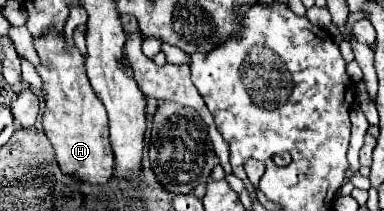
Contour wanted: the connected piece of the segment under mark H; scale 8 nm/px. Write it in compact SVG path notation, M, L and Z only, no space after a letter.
M65 34L61 36L37 36L33 46L39 54L39 64L35 66L37 74L43 80L43 130L55 148L55 158L61 170L69 176L77 176L91 184L107 182L113 174L113 150L109 144L109 126L107 112L101 100L95 96L87 74L85 58L77 48L67 50Z

